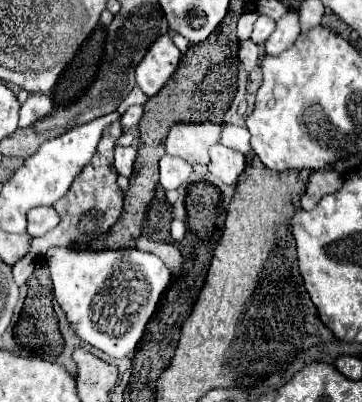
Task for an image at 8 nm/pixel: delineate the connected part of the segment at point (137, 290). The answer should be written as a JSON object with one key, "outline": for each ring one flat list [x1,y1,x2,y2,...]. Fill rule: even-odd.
{"outline":[[53,247,47,251,45,259,51,269,55,299,73,333,89,347,117,359,135,351,147,323,155,315,157,301,173,277,157,255,139,249,71,251,65,247],[125,307,129,309,129,315,121,315,125,313]]}

